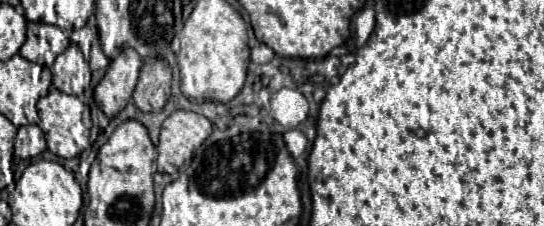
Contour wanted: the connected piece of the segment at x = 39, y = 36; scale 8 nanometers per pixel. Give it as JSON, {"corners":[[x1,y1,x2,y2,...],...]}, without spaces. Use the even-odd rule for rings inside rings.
{"corners":[[28,22,26,42,20,48,20,56,40,66,52,66,56,56,64,52,68,46,70,40,58,26]]}

